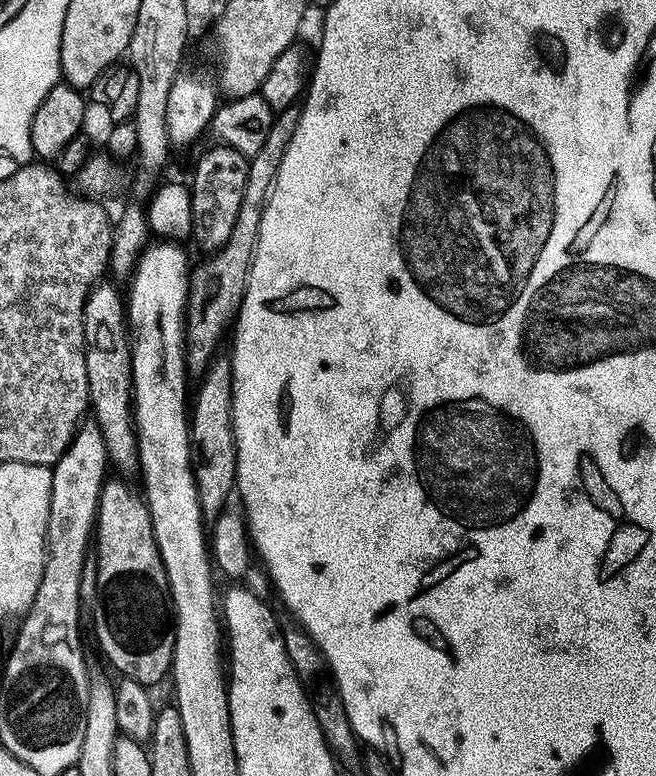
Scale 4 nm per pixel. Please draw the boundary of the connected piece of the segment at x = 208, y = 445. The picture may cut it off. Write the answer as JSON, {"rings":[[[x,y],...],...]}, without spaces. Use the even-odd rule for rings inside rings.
{"rings":[[[213,359],[203,373],[204,381],[196,394],[196,405],[190,408],[190,427],[188,442],[192,449],[192,473],[196,479],[200,515],[205,521],[215,522],[220,519],[228,499],[233,499],[236,492],[236,431],[232,428],[232,362],[231,359]]]}

